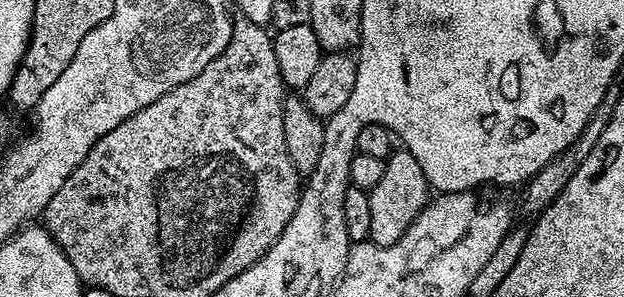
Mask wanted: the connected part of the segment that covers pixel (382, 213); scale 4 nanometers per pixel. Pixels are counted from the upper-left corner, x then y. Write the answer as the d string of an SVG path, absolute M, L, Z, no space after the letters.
M406 150L392 151L384 163L381 182L369 189L370 243L384 248L393 246L393 242L401 239L417 214L421 214L423 207L429 203L427 192L429 193L429 185L421 170L421 162L417 162L417 158L413 158L413 154Z

